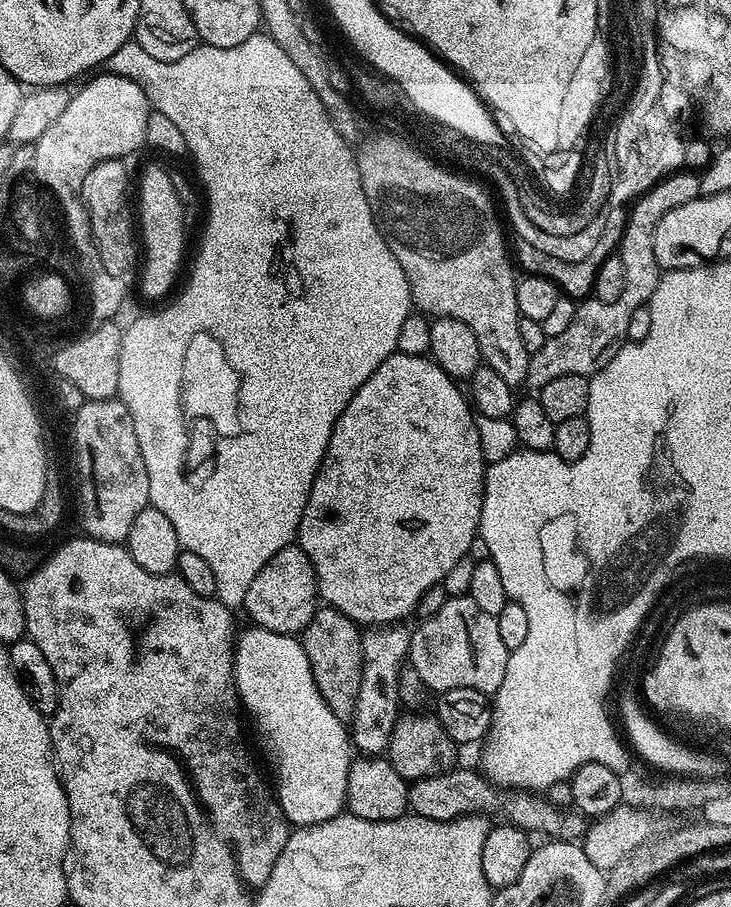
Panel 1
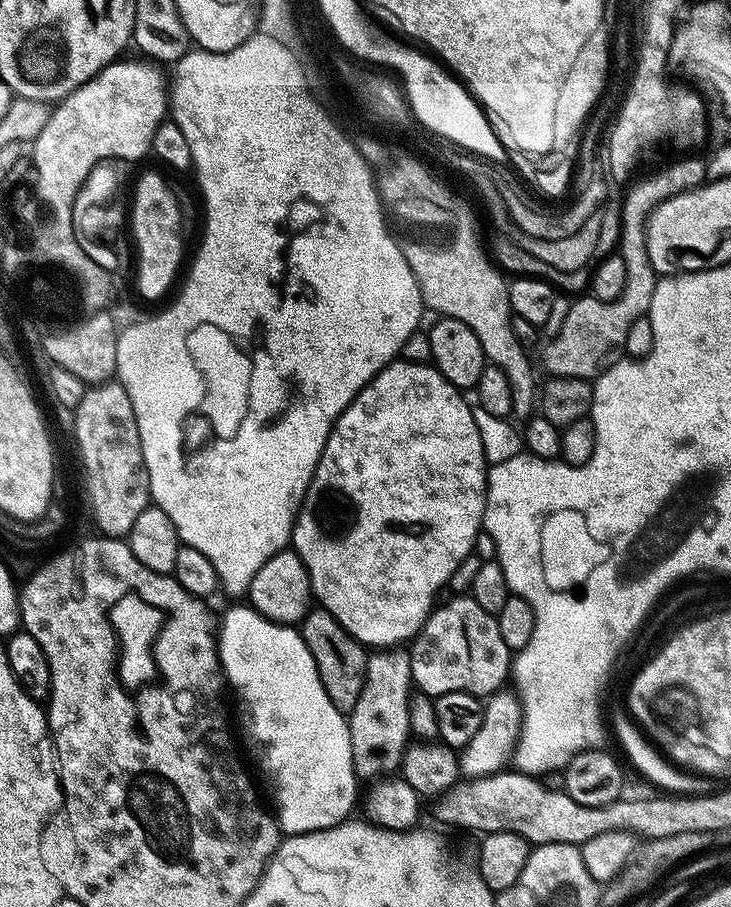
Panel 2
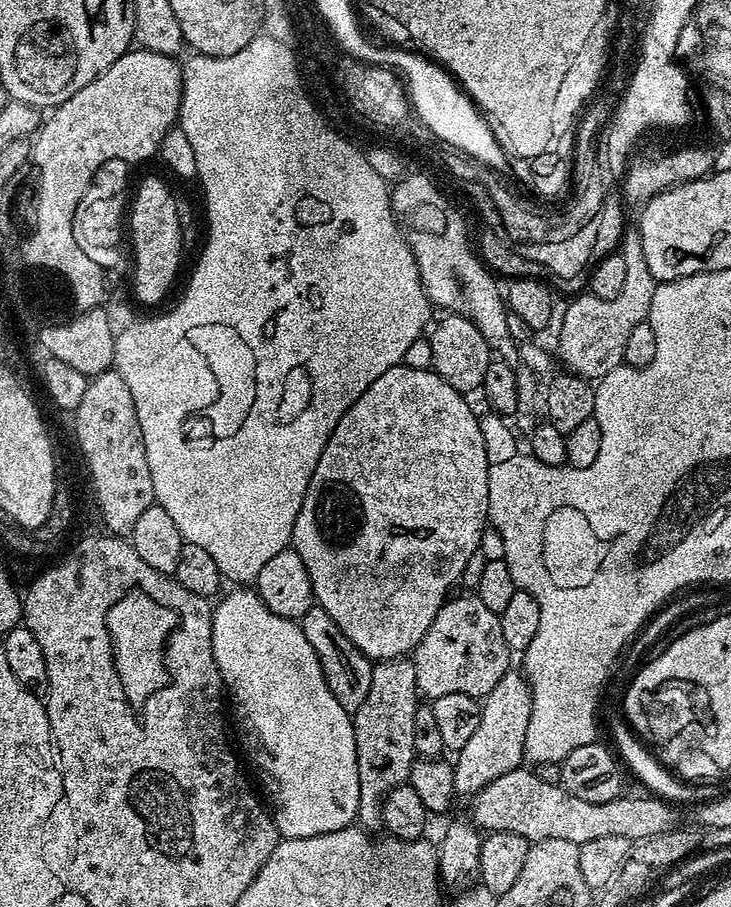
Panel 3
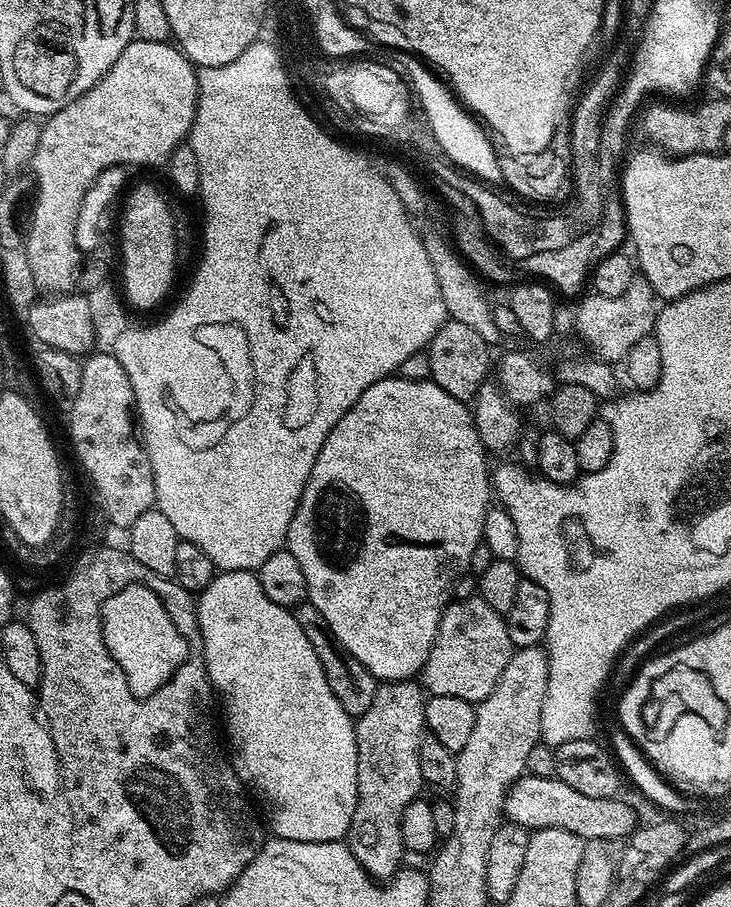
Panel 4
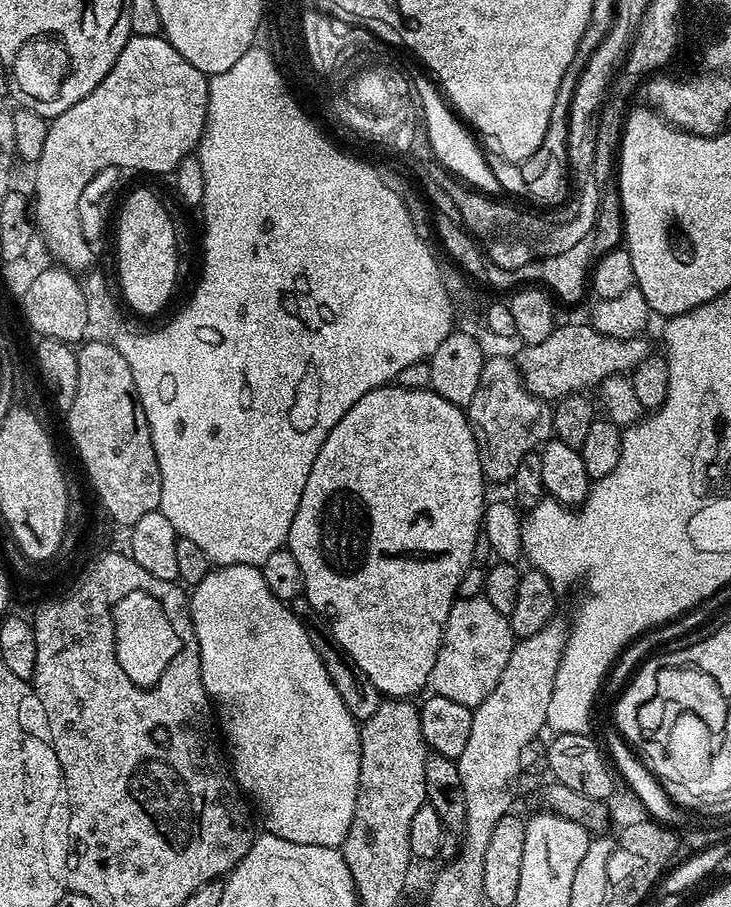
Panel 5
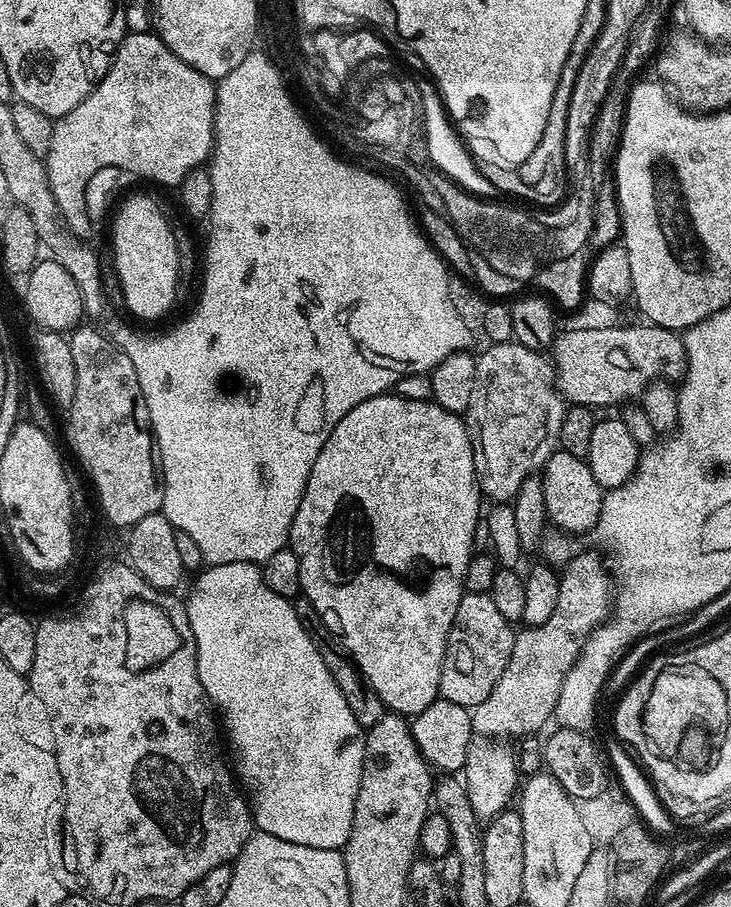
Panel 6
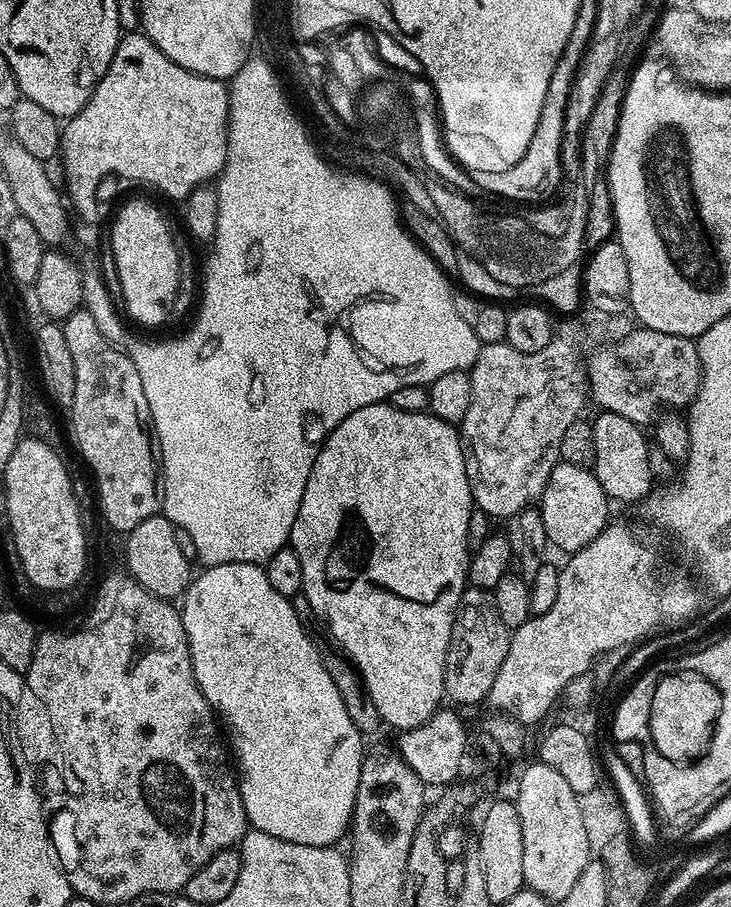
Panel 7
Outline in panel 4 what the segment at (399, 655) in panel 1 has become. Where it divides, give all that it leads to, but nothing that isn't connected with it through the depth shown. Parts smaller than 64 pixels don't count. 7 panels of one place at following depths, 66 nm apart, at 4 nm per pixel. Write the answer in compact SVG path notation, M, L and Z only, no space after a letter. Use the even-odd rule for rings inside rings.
M415 679L389 680L377 687L370 710L355 721L358 798L346 843L377 882L391 880L401 867L400 859L406 856L400 829L402 810L418 799L420 787L426 784L418 766L418 746L426 731L425 699L425 689Z

